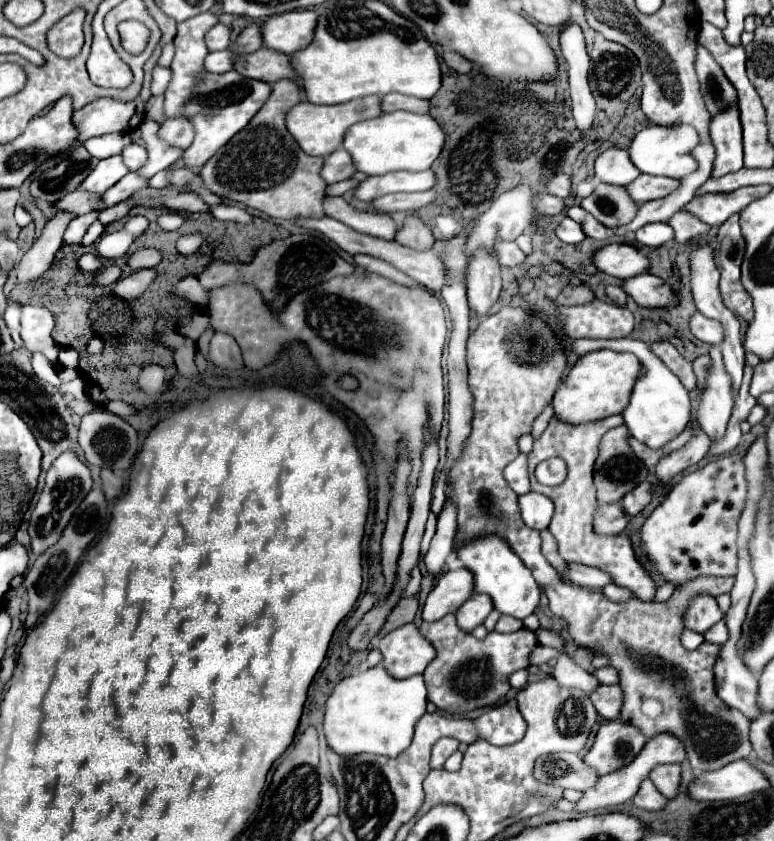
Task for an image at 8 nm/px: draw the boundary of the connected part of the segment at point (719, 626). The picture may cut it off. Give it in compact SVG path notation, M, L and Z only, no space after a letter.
M724 621L716 623L714 627L710 627L710 629L704 633L704 639L706 639L708 643L716 643L716 645L724 643L724 639L728 639L728 629L724 627Z

